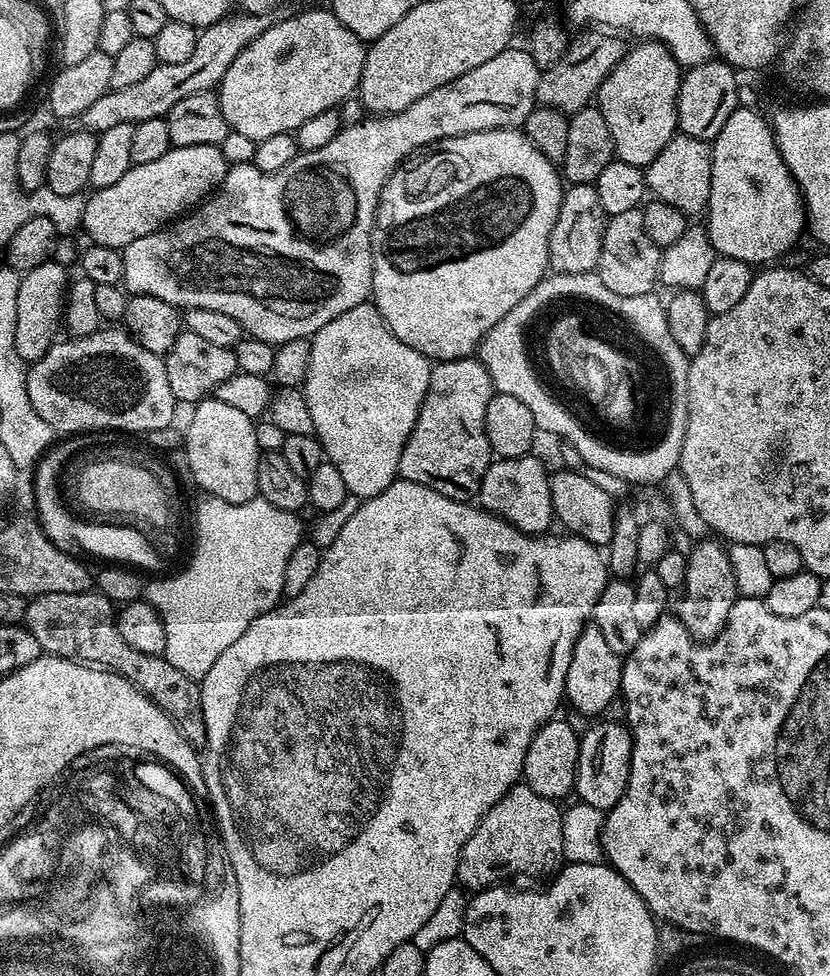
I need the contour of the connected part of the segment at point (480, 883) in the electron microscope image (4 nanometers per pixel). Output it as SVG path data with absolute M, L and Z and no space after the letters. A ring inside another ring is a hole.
M520 782L468 833L466 846L460 849L460 860L454 866L454 876L465 889L479 890L503 885L511 876L544 876L548 878L561 867L562 808L557 801L534 794Z

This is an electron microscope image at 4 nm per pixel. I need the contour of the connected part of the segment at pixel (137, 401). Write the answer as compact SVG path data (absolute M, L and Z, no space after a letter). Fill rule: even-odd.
M101 326L94 334L89 336L77 336L75 338L61 339L46 350L46 354L36 363L28 368L28 381L26 382L26 394L30 398L30 406L34 406L34 410L38 410L38 418L50 422L53 433L56 434L92 434L95 428L117 428L120 432L140 432L146 434L150 430L162 430L169 427L173 423L172 420L176 416L176 408L178 409L178 401L174 398L174 394L170 394L170 382L166 378L166 366L163 359L153 354L150 350L146 350L133 338L128 335L127 331L120 326Z

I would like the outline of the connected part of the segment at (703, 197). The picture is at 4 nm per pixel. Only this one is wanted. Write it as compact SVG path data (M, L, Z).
M683 134L673 136L666 146L662 146L662 154L654 158L644 169L644 181L648 184L648 192L664 204L674 206L685 216L695 218L708 207L710 198L710 182L712 181L712 145L702 138L690 138Z

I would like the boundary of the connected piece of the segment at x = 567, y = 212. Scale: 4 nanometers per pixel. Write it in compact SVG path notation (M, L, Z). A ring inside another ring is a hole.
M568 184L564 189L558 218L554 222L554 230L550 230L549 269L562 276L593 271L602 250L605 223L606 217L602 210L602 202L598 202L596 185Z

